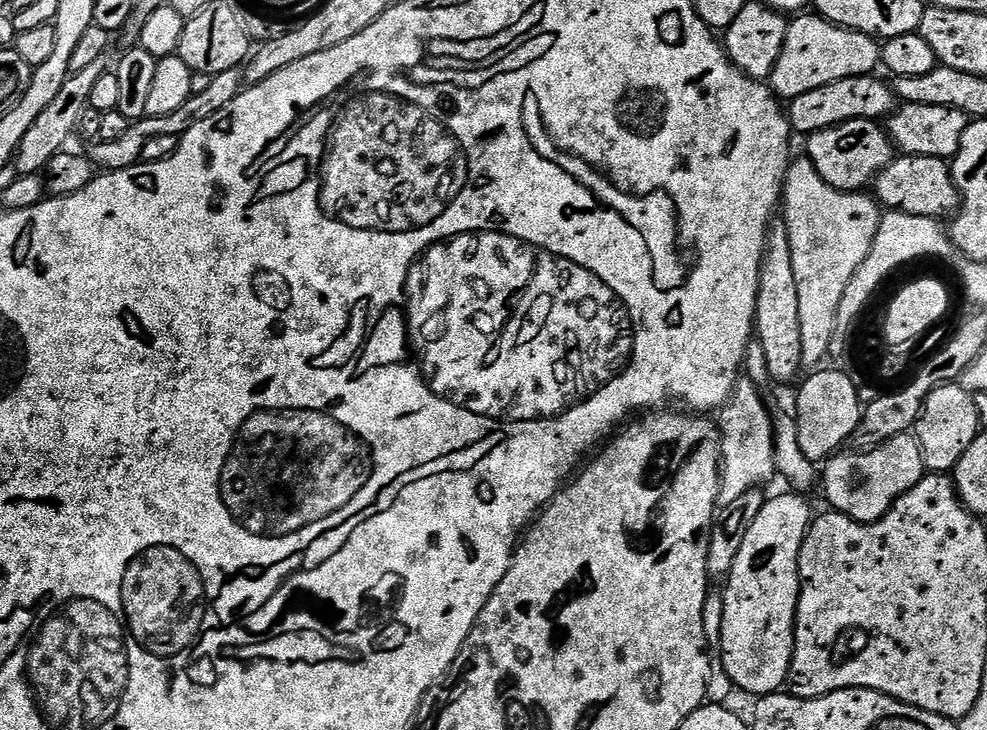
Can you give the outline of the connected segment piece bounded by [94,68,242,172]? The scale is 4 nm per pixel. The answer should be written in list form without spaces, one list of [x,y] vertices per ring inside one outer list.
[[[231,68],[222,74],[213,76],[210,87],[204,93],[192,94],[186,102],[186,106],[174,110],[174,114],[149,116],[143,120],[137,120],[126,130],[126,134],[122,134],[122,138],[114,138],[114,142],[97,143],[95,145],[97,147],[96,156],[94,155],[95,163],[101,169],[110,172],[129,168],[131,164],[140,160],[142,146],[146,146],[146,142],[150,142],[150,138],[158,138],[158,134],[170,134],[177,138],[184,136],[186,130],[190,130],[190,126],[198,126],[198,122],[206,122],[206,118],[210,118],[210,114],[218,114],[218,110],[222,110],[222,106],[230,106],[230,102],[241,90],[242,72],[240,68]]]

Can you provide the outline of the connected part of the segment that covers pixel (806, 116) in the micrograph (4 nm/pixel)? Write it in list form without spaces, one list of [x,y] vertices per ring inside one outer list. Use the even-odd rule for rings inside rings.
[[[869,74],[842,78],[830,86],[822,86],[818,90],[810,90],[806,94],[798,94],[798,98],[790,101],[786,108],[788,123],[793,133],[811,134],[827,128],[836,128],[851,120],[883,121],[892,115],[898,107],[898,97],[891,83],[886,79],[879,80],[879,75]]]

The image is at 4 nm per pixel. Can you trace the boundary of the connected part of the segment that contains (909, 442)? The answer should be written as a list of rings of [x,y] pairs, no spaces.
[[[905,434],[902,436],[895,436],[893,440],[887,440],[886,443],[880,444],[876,448],[870,449],[869,452],[856,452],[852,456],[844,456],[845,454],[837,454],[827,461],[822,468],[822,484],[824,480],[824,496],[829,500],[831,507],[837,512],[846,514],[850,519],[857,520],[860,524],[873,524],[875,520],[880,520],[889,510],[894,506],[894,502],[898,502],[898,498],[902,498],[902,494],[906,494],[918,481],[926,474],[924,463],[922,462],[922,454],[920,447],[916,441],[915,435]]]

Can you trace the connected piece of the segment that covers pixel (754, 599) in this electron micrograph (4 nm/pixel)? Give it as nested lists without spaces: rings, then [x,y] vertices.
[[[789,494],[790,496],[776,496],[765,499],[762,510],[758,513],[758,518],[751,523],[750,530],[746,533],[746,538],[743,539],[742,548],[738,551],[738,556],[734,559],[733,568],[729,570],[726,583],[728,585],[722,588],[724,593],[724,612],[718,617],[718,624],[720,624],[720,652],[718,652],[718,659],[724,664],[726,674],[730,674],[733,685],[737,689],[740,688],[744,692],[749,692],[752,698],[759,698],[762,696],[771,696],[779,693],[781,689],[788,683],[788,671],[790,670],[790,662],[794,654],[794,642],[796,641],[796,607],[800,601],[800,551],[802,550],[802,542],[804,535],[808,533],[808,526],[814,519],[814,511],[807,504],[805,497],[800,494]]]

